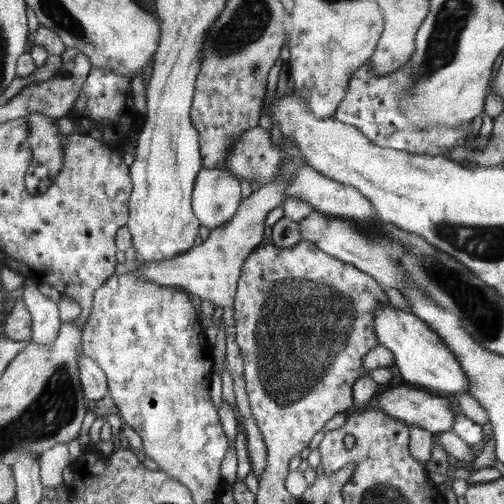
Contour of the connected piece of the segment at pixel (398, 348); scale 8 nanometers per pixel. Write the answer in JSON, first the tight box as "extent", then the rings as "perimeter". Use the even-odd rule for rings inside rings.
{"extent":[374,305,470,395],"perimeter":[[[392,305],[380,308],[376,310],[374,331],[378,336],[379,345],[388,348],[395,355],[395,366],[400,369],[402,379],[411,386],[426,386],[426,388],[447,392],[448,395],[456,395],[459,394],[458,392],[468,393],[470,380],[454,352],[416,315],[394,308]]]}

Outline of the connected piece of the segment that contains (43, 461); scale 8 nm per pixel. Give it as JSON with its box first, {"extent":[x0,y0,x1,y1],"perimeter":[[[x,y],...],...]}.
{"extent":[39,442,72,489],"perimeter":[[[60,442],[58,444],[54,444],[54,446],[50,447],[50,449],[42,452],[42,454],[39,454],[41,484],[44,487],[55,489],[59,485],[65,486],[62,478],[62,472],[64,472],[64,469],[72,462],[68,449],[69,443]]]}

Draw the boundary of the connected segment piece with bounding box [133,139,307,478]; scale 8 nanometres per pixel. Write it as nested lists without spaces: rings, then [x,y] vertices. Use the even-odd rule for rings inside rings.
[[[281,139],[278,143],[278,148],[282,150],[282,161],[278,173],[274,175],[272,181],[260,185],[258,190],[254,190],[247,198],[242,197],[238,209],[234,216],[224,224],[220,225],[210,231],[206,240],[202,244],[194,245],[189,248],[184,254],[179,257],[174,257],[160,262],[138,263],[134,266],[134,274],[139,279],[154,284],[179,288],[180,290],[188,293],[190,297],[197,302],[198,300],[212,301],[214,306],[223,306],[224,313],[222,314],[222,327],[226,331],[227,339],[225,345],[225,356],[228,360],[228,369],[230,375],[234,379],[233,389],[236,393],[236,405],[240,414],[242,415],[242,423],[244,427],[244,434],[247,440],[247,452],[250,462],[252,462],[252,470],[254,475],[260,477],[267,468],[267,448],[260,432],[260,428],[256,426],[256,420],[253,419],[250,406],[248,405],[246,395],[246,385],[243,378],[243,358],[240,355],[239,347],[235,342],[234,328],[234,299],[237,289],[237,282],[241,275],[241,270],[248,255],[260,244],[265,243],[267,240],[264,236],[264,222],[268,212],[278,208],[284,202],[284,192],[292,180],[292,176],[307,165],[307,161],[300,149],[290,143],[288,139]]]

